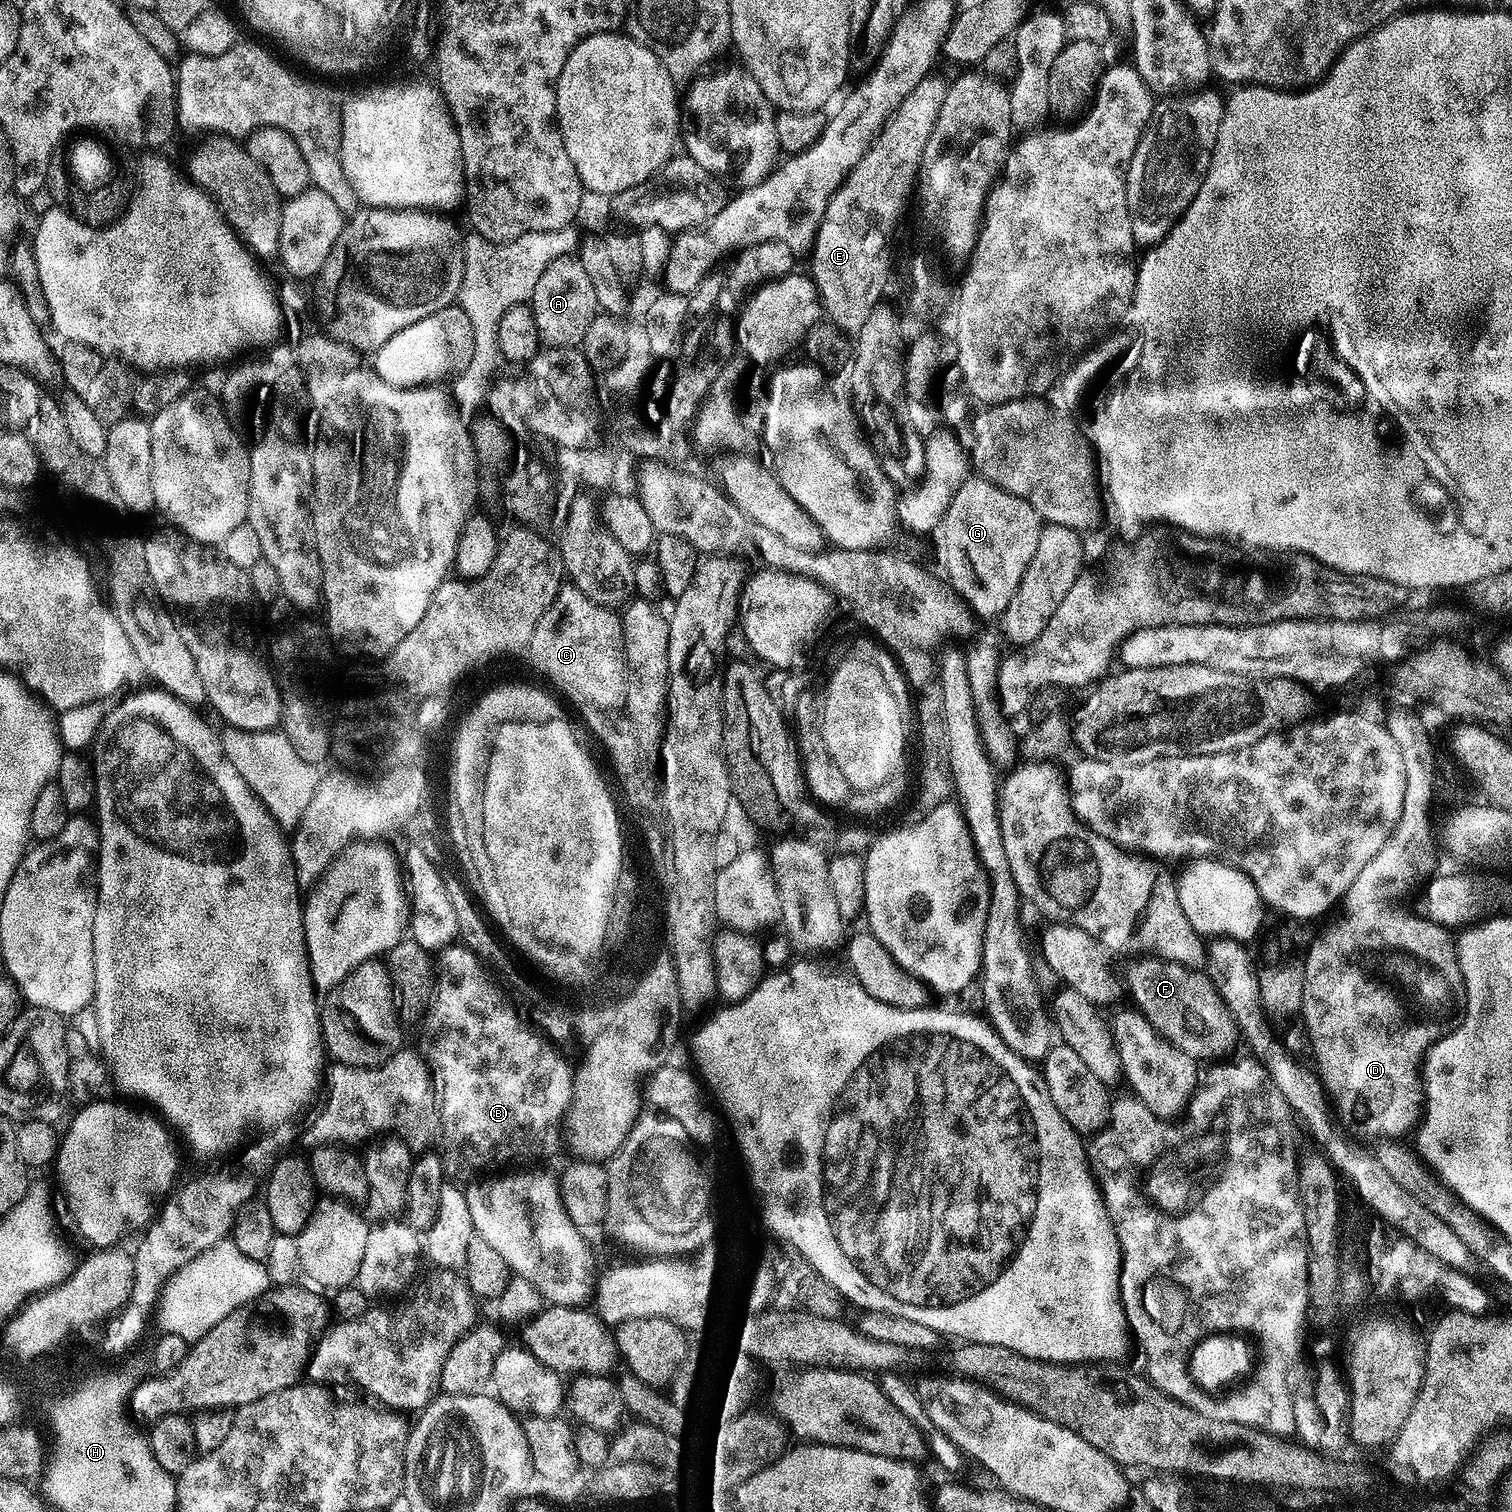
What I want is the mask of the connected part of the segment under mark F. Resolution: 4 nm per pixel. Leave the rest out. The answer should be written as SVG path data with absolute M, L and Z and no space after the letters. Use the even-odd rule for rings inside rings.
M1141 955L1129 959L1127 964L1128 969L1122 972L1125 989L1129 990L1133 1005L1162 1038L1198 1062L1216 1062L1231 1053L1228 1051L1238 1044L1236 1022L1207 971L1186 969L1158 956Z

